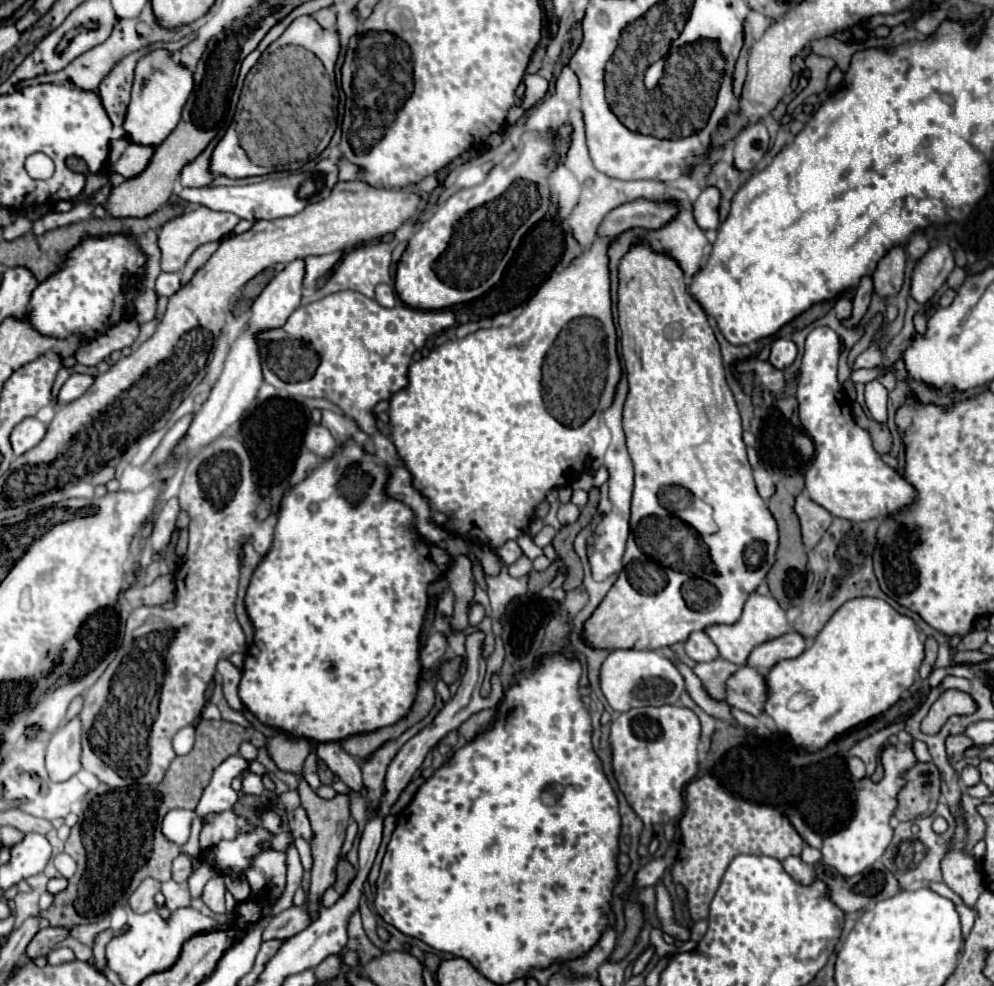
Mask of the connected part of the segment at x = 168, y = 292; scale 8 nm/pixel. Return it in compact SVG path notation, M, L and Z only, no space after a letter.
M162 272L156 280L156 294L158 296L172 296L180 288L180 274L166 274Z

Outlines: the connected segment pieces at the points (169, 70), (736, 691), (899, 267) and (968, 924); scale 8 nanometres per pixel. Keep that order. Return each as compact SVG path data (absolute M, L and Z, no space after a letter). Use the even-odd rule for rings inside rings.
M164 48L148 52L144 58L138 60L134 68L134 86L132 86L132 100L130 110L126 112L124 128L130 134L130 140L136 144L158 146L164 138L174 130L180 122L180 112L194 88L192 72L182 66L180 62L172 60L172 54Z
M744 666L728 680L728 704L752 716L764 714L766 694L766 674L754 668Z
M894 246L884 254L884 258L878 262L876 272L872 274L874 290L878 296L888 298L902 288L904 266L906 266L906 252L902 246Z
M970 906L960 908L960 922L962 922L962 932L964 932L964 936L968 936L968 932L972 930L972 924L974 924L976 916L978 916L978 914L976 914L974 908L970 908Z

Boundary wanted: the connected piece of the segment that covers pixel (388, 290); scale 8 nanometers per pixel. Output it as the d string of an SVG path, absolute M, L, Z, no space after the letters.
M378 284L376 286L376 296L374 300L384 306L384 308L392 308L396 304L396 296L394 296L394 288L390 284Z

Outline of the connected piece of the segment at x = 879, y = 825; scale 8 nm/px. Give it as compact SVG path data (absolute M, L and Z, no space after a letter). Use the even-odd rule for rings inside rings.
M910 744L888 746L882 752L882 764L884 764L884 778L878 784L874 784L870 778L864 778L856 784L858 786L858 810L856 810L856 816L850 820L850 824L844 830L824 838L824 848L822 848L824 864L834 866L844 876L860 874L864 868L872 866L884 854L886 846L890 844L892 828L888 828L888 820L896 808L896 794L900 786L904 784L902 774L916 764L912 746Z

